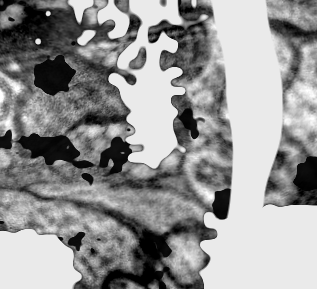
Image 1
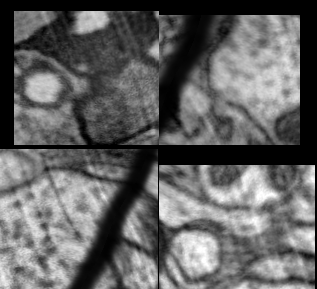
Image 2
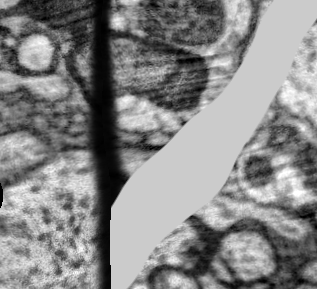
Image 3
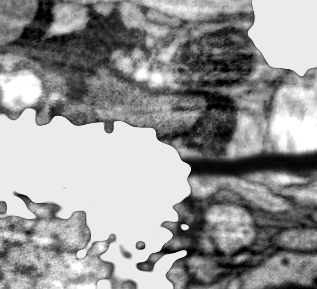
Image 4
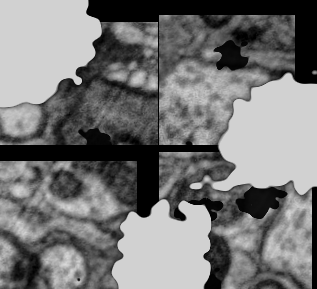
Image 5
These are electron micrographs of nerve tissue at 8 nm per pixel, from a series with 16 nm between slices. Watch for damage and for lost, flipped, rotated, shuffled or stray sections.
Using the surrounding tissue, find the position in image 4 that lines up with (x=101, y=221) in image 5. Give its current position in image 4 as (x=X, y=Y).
(x=272, y=187)

